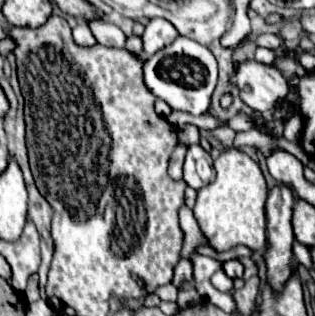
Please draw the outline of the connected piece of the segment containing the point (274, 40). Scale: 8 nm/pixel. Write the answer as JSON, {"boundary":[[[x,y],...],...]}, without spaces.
{"boundary":[[[263,33],[263,35],[259,35],[257,37],[257,45],[259,47],[267,47],[267,49],[281,49],[281,47],[285,47],[285,43],[283,43],[283,39],[279,37],[279,35],[275,35],[275,33]]]}

